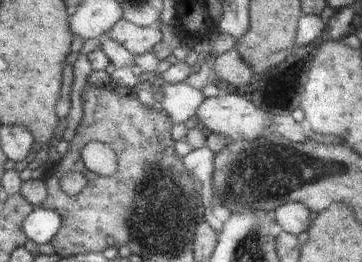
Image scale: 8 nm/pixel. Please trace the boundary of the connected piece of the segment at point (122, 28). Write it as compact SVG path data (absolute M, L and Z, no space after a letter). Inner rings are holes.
M123 18L108 32L108 36L122 44L132 55L146 55L161 41L161 31L158 26L140 27Z

